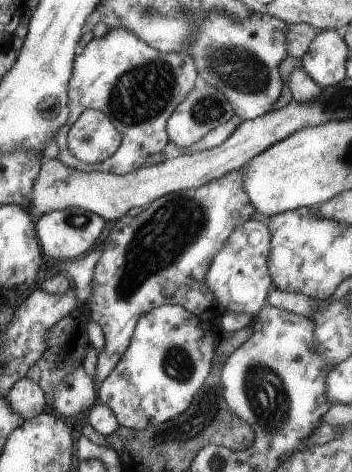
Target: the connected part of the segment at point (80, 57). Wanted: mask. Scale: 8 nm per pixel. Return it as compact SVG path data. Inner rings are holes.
M112 29L100 39L92 39L81 50L79 50L73 64L73 78L69 82L69 122L60 130L55 137L59 153L56 160L70 169L82 172L105 172L120 176L142 168L151 155L162 152L169 144L168 122L169 118L176 112L178 105L189 97L193 92L194 85L200 80L200 71L194 59L186 52L184 53L162 53L154 49L148 43L138 38L136 34L128 29ZM86 109L99 110L104 113L121 135L120 148L106 161L96 164L87 164L78 160L67 147L67 134L70 127L81 117Z

